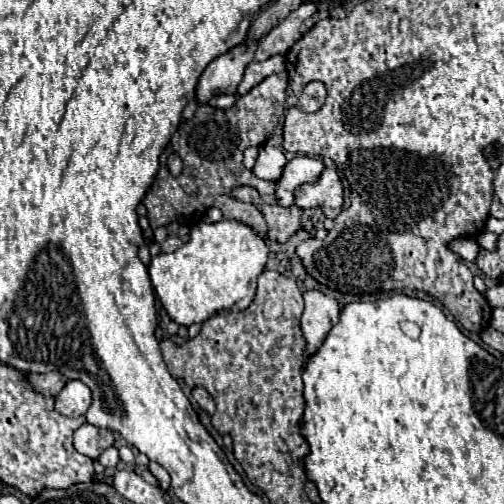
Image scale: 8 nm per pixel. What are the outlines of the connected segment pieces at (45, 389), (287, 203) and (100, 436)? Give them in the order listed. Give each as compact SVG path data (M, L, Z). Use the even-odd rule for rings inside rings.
M45 373L45 375L29 375L29 381L35 391L43 395L57 395L67 379L61 373Z
M307 155L293 157L291 161L287 161L287 165L277 181L277 191L275 191L277 203L281 207L291 207L295 187L315 181L321 175L323 167L325 167L323 161L319 161L315 157L307 157Z
M85 423L75 431L73 445L79 453L83 453L91 459L97 459L105 449L115 445L115 437L109 429L101 429L101 427Z

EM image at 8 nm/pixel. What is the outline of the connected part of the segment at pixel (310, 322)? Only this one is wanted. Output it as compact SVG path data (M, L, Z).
M319 289L305 291L305 311L301 317L301 329L307 339L305 357L315 353L323 343L323 337L329 333L331 325L339 321L339 303L335 297L321 293Z

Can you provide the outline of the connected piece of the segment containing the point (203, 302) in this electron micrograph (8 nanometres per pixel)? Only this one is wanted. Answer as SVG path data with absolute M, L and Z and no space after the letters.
M223 219L219 223L197 223L185 245L173 253L151 257L147 269L167 317L189 327L203 323L219 311L247 309L255 297L257 277L265 269L267 253L265 241L251 227Z

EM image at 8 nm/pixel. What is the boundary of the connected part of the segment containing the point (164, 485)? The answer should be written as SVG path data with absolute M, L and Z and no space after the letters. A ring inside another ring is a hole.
M149 463L149 471L151 471L153 477L159 481L159 487L161 487L163 491L167 491L167 489L169 489L169 473L167 473L161 465L157 465L157 463Z

